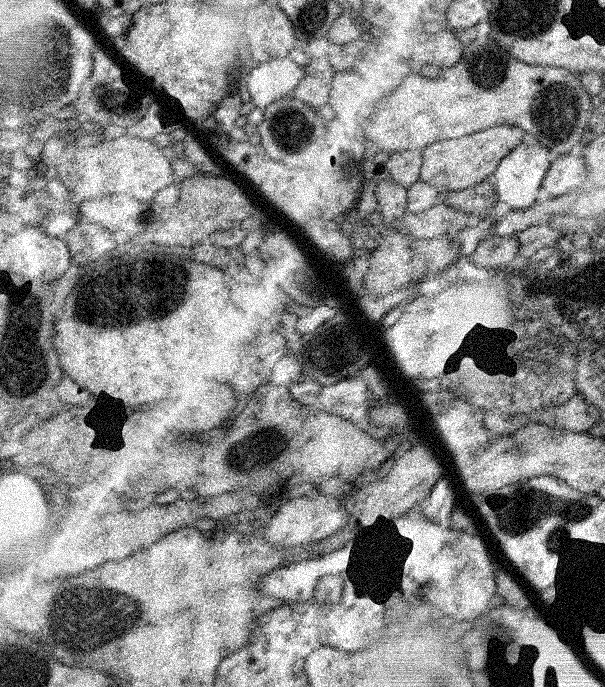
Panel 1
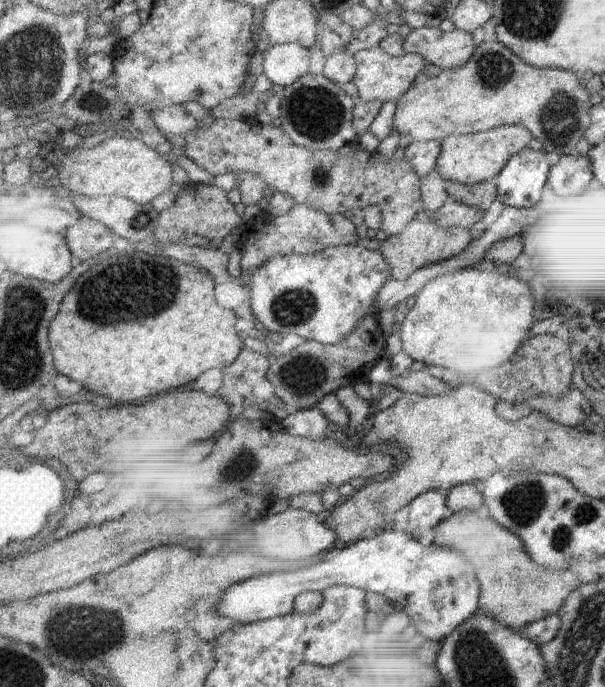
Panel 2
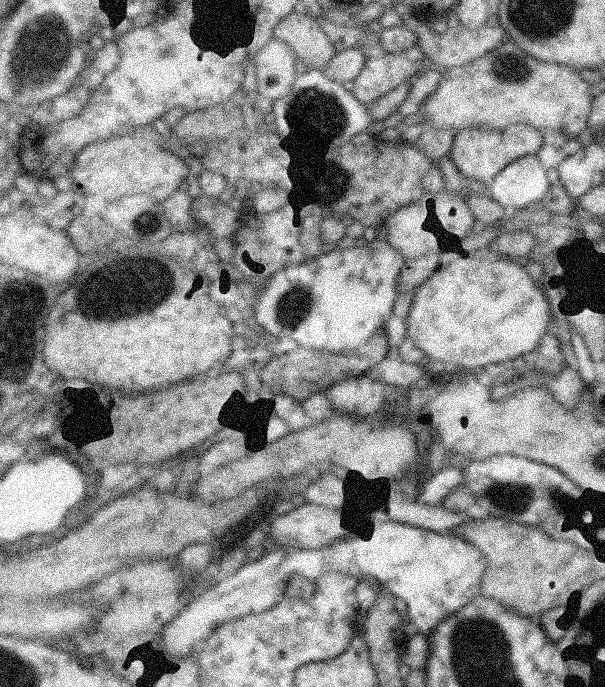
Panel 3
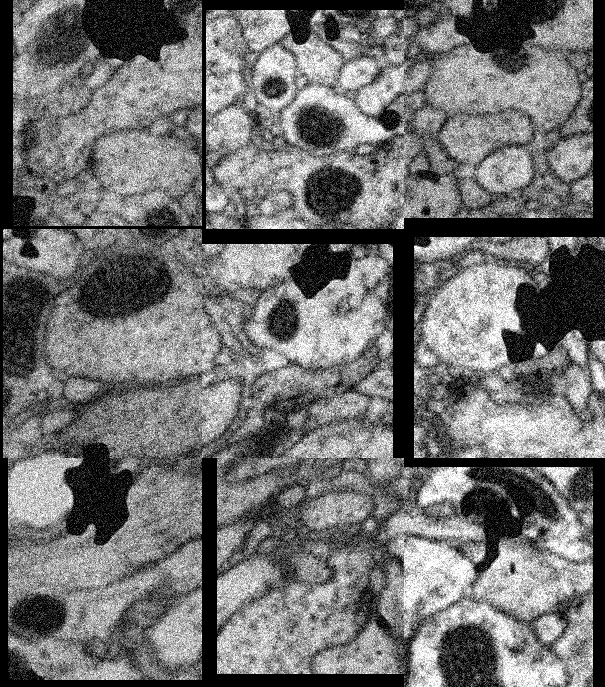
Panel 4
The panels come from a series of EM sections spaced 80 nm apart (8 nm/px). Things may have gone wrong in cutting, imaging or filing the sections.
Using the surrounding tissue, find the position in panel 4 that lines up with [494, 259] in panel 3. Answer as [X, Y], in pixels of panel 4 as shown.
[505, 267]

